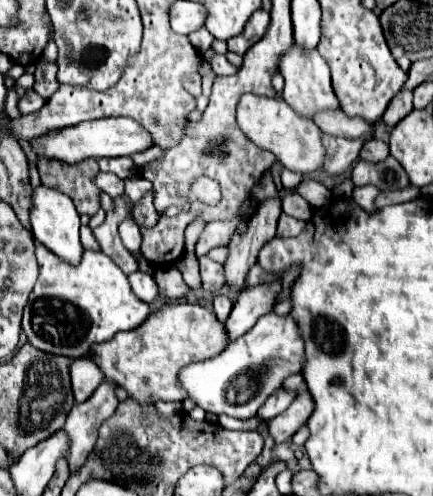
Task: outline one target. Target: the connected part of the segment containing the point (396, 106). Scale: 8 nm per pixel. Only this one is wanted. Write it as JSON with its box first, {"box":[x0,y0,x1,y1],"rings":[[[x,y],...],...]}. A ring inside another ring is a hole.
{"box":[383,88,413,126],"rings":[[[403,88],[399,90],[399,94],[389,102],[385,114],[383,114],[383,120],[387,126],[395,126],[401,118],[405,118],[411,110],[413,110],[413,104],[411,104],[411,90]]]}

